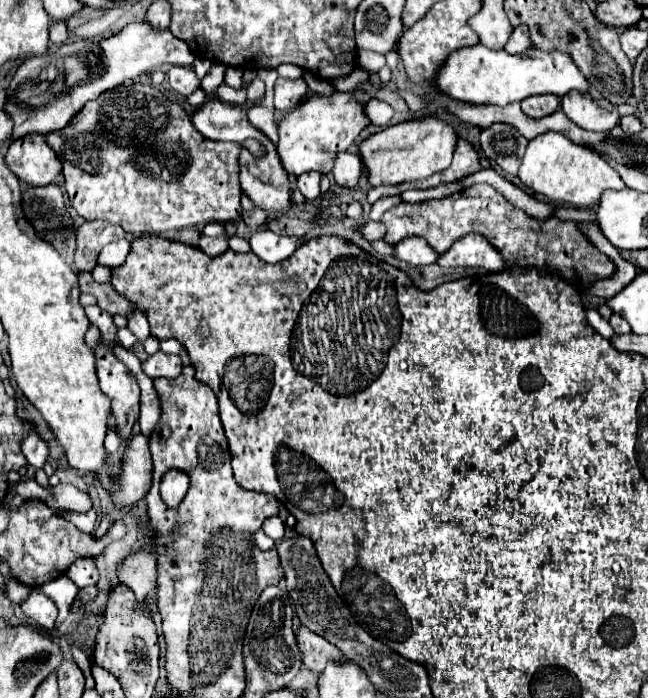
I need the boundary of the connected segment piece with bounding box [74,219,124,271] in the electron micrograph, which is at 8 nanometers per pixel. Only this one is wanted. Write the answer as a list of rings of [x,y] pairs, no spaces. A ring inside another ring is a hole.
[[[86,221],[76,231],[76,253],[74,253],[74,267],[78,271],[92,271],[98,259],[98,253],[104,245],[118,241],[124,237],[124,229],[112,225],[108,221]]]

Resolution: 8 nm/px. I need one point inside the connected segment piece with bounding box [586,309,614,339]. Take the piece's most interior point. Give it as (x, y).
(602, 325)

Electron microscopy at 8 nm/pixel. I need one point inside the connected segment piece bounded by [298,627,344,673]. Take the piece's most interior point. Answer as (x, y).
(316, 651)

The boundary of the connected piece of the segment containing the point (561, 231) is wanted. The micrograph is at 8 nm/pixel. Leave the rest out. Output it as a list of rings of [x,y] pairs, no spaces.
[[[472,185],[450,197],[432,199],[416,205],[400,203],[398,207],[382,215],[382,223],[388,229],[384,241],[388,241],[390,245],[396,245],[404,237],[424,237],[436,253],[446,253],[450,245],[466,233],[480,233],[502,253],[502,257],[508,259],[510,267],[552,267],[566,281],[576,285],[580,293],[584,293],[594,281],[610,277],[616,269],[614,263],[578,231],[576,221],[562,221],[554,217],[538,221],[510,205],[490,185]]]

